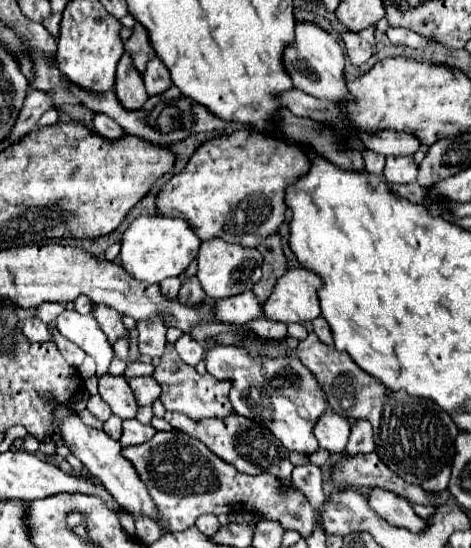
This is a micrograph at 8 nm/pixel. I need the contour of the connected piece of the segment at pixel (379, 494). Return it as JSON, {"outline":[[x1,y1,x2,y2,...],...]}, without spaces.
{"outline":[[369,488,367,502,371,510,375,510,381,518,385,518,393,526,401,526,411,532,419,532,425,528,425,520,413,512,411,504,405,498,399,498,397,494,391,494,389,490]]}

